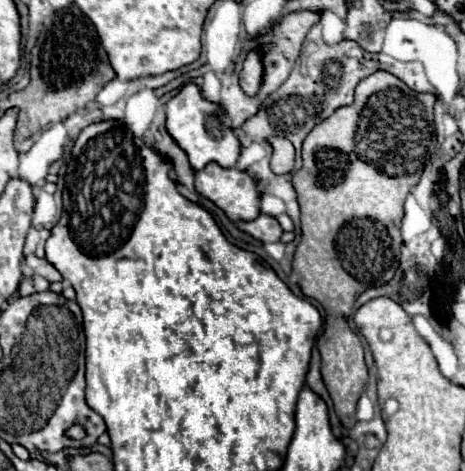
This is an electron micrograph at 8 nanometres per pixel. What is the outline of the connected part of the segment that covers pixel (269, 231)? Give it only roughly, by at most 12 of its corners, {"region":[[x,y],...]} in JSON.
{"region":[[258,215],[236,227],[262,243],[274,243],[282,227],[274,217]]}

